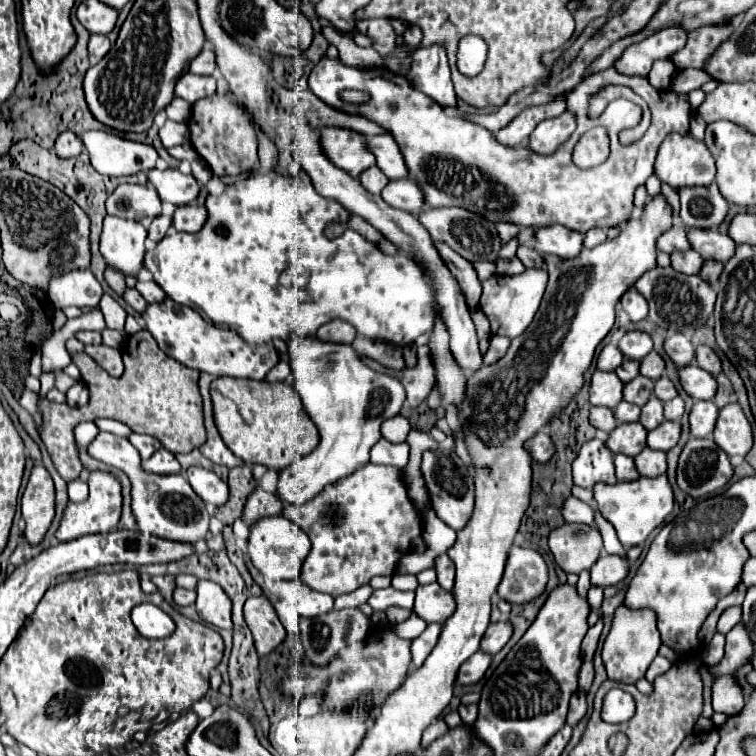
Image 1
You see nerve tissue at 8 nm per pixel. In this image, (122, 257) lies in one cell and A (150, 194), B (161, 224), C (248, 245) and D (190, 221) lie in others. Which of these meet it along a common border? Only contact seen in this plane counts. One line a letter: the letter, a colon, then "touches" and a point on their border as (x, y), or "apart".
A: touches (125, 218)
B: touches (147, 234)
C: touches (144, 256)
D: apart

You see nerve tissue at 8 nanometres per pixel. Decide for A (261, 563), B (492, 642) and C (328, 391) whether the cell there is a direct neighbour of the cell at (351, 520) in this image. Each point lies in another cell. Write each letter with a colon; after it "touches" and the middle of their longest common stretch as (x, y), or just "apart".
A: touches (304, 532)
B: apart
C: touches (324, 486)

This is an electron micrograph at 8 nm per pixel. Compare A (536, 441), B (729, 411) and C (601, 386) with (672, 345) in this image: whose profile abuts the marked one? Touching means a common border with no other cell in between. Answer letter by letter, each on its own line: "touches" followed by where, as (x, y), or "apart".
A: apart
B: apart
C: apart

